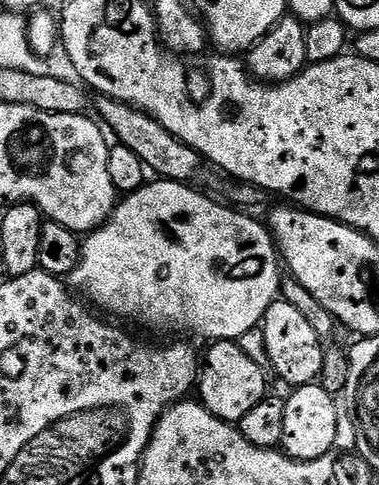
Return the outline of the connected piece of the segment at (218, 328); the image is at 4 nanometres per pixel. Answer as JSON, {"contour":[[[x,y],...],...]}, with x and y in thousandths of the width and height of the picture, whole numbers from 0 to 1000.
{"contour":[[[398,371],[372,390],[332,402],[261,472],[240,476],[216,493],[208,542],[195,561],[182,567],[185,588],[211,608],[232,606],[264,631],[259,633],[264,641],[285,639],[314,656],[348,656],[377,672],[454,672],[462,680],[507,680],[536,697],[557,697],[554,701],[628,701],[636,693],[646,693],[646,685],[675,678],[691,666],[702,639],[741,606],[741,563],[736,565],[741,524],[726,495],[707,468],[691,456],[683,460],[678,452],[660,449],[652,443],[660,439],[617,423],[591,421],[586,414],[565,416],[562,410],[544,408],[530,394],[512,392],[515,388],[512,381],[491,375]]]}

